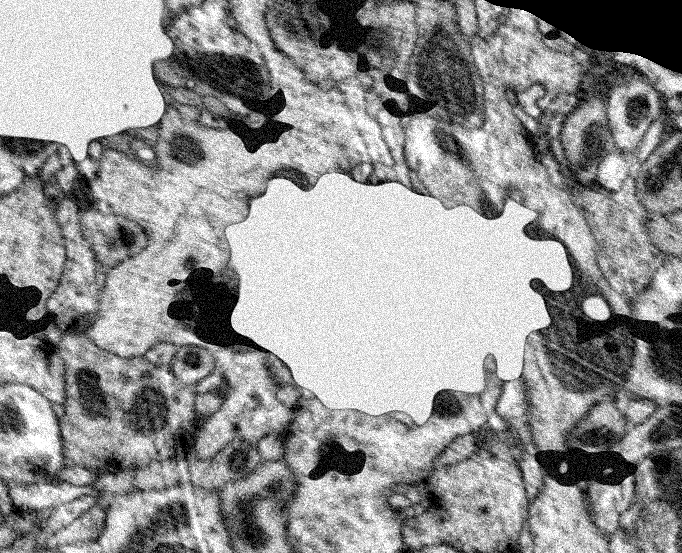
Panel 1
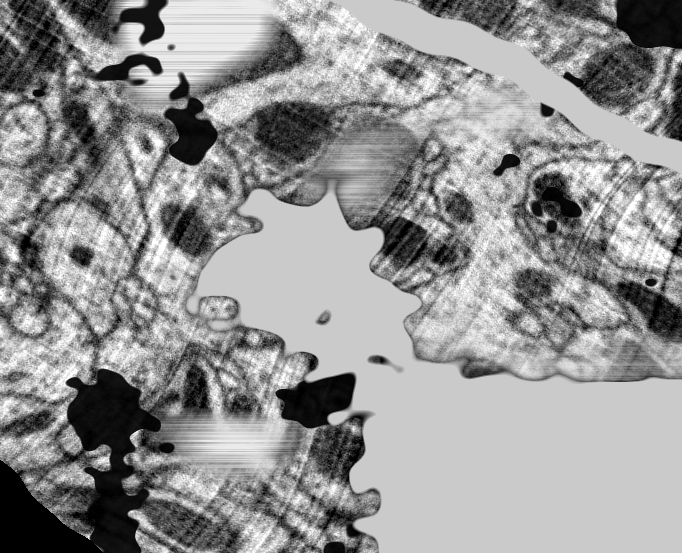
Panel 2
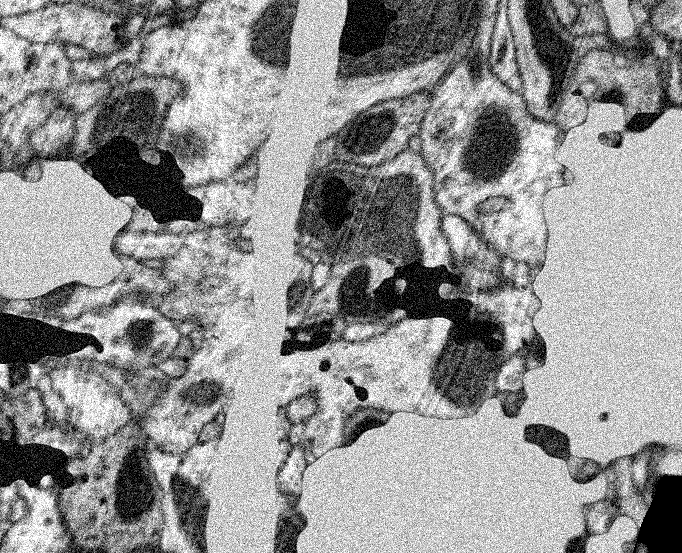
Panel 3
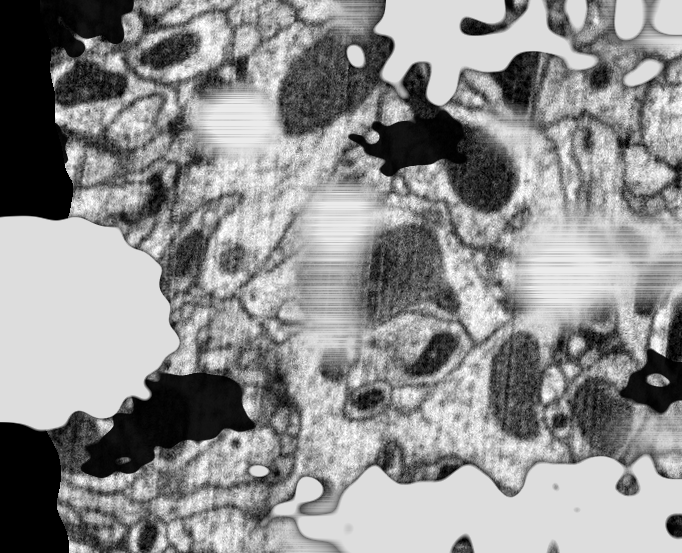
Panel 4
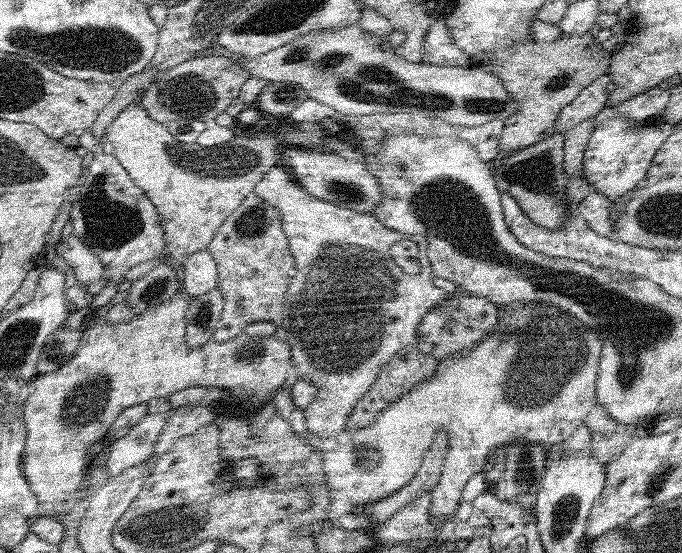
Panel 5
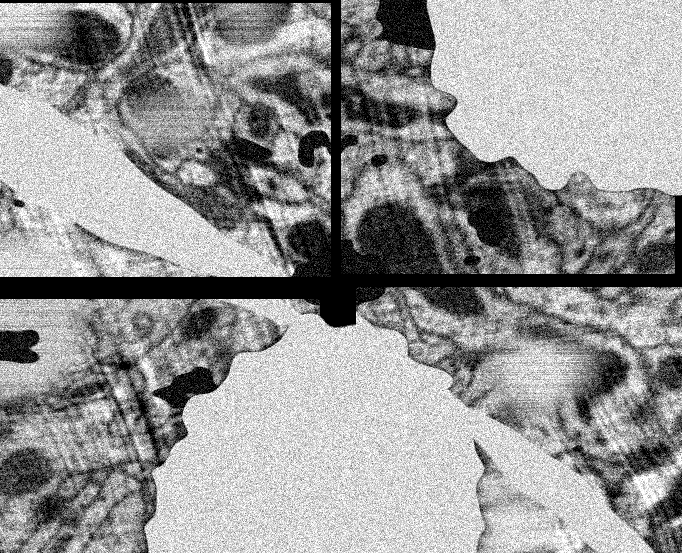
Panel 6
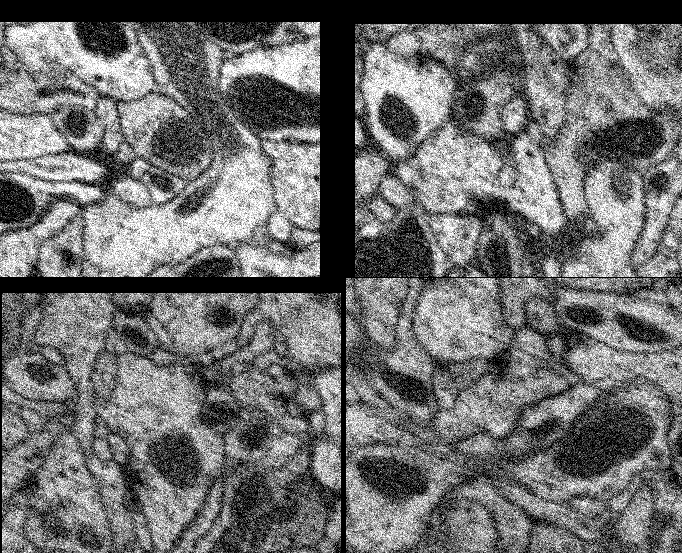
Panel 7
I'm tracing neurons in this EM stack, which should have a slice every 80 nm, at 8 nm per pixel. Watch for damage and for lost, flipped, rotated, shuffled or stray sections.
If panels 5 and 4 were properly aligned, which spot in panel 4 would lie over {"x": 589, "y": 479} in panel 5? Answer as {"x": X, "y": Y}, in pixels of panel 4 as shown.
{"x": 222, "y": 17}

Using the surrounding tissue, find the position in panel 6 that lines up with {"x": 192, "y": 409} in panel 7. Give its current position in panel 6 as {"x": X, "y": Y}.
{"x": 16, "y": 430}

